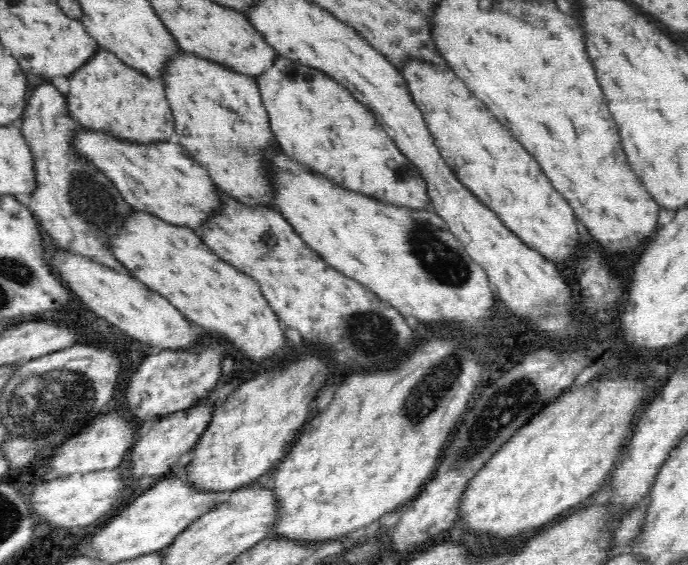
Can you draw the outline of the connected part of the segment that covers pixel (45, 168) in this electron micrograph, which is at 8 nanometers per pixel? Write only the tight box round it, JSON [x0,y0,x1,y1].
[21,82,136,276]

